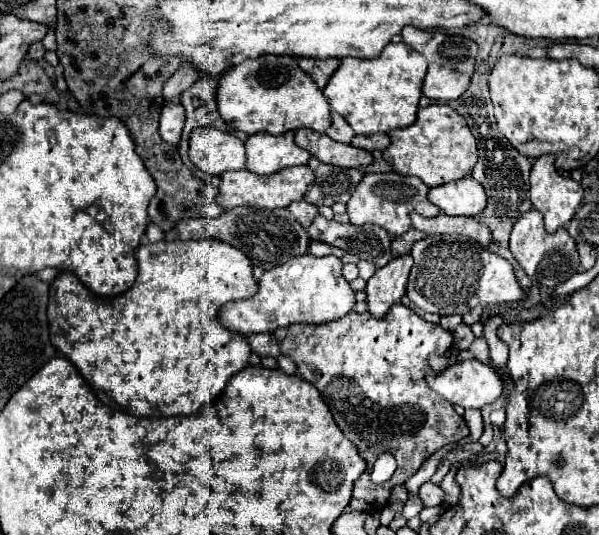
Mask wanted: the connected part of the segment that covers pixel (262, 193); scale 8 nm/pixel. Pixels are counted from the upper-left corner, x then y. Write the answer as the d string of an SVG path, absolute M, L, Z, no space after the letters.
M294 166L294 168L284 168L270 176L258 176L248 170L230 170L230 172L222 174L220 178L222 178L222 182L218 186L216 202L224 210L230 210L234 206L252 206L252 208L272 210L272 208L286 208L290 202L302 198L314 180L314 174L308 166Z

